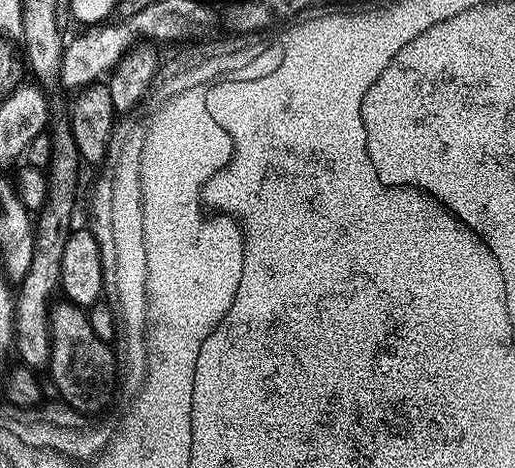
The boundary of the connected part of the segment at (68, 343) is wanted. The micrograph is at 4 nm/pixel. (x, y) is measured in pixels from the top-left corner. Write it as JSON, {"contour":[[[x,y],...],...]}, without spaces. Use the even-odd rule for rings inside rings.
{"contour":[[[68,301],[54,302],[49,312],[49,366],[53,383],[62,400],[74,410],[84,413],[101,413],[110,406],[118,382],[117,360],[110,344],[95,337],[88,314],[77,304]]]}

